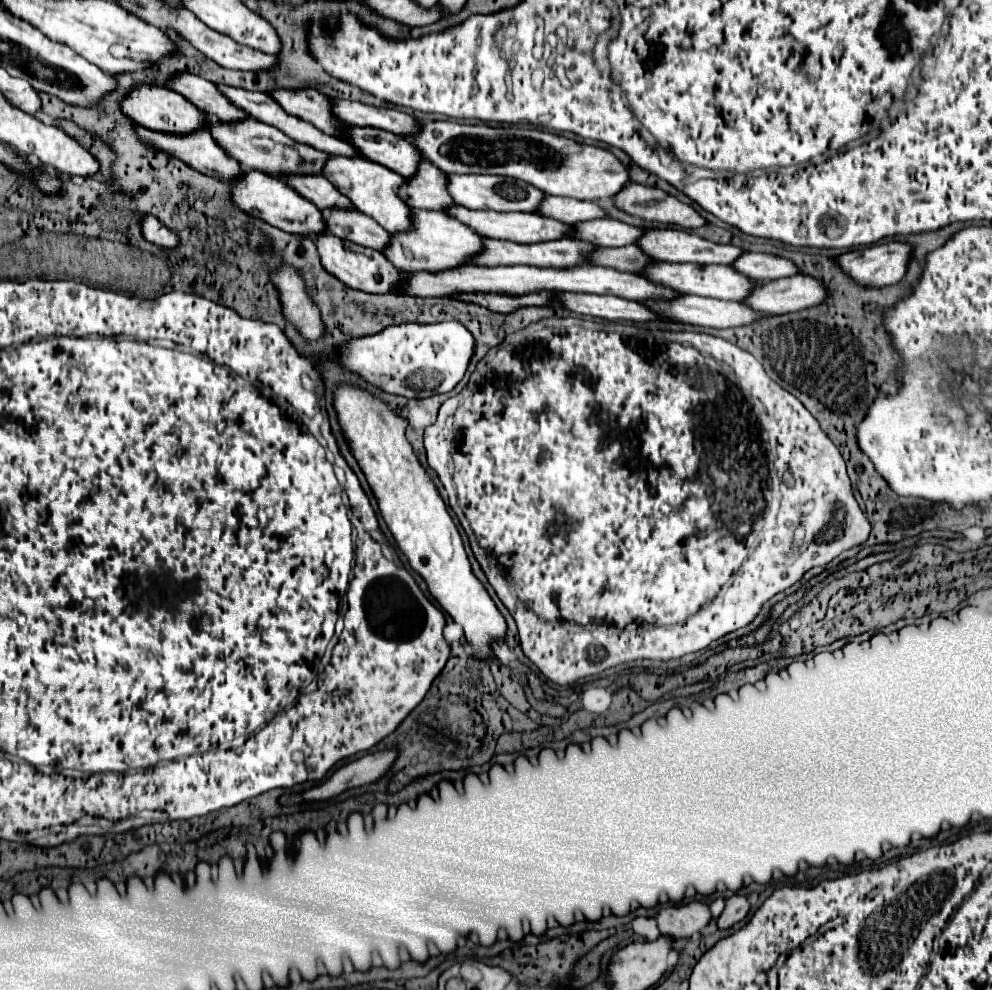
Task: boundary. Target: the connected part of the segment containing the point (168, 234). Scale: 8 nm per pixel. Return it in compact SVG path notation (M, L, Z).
M145 216L143 220L143 236L145 240L165 246L165 248L173 248L177 246L177 236L173 236L173 232L169 228L165 228L157 218L153 216Z

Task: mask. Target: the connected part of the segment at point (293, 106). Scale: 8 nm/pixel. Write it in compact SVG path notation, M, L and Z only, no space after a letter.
M275 88L271 92L271 98L277 104L281 104L281 108L291 116L299 116L301 120L315 124L321 132L327 132L331 136L339 136L339 130L347 126L345 122L335 120L335 116L329 114L329 98L313 88L301 88L301 90Z

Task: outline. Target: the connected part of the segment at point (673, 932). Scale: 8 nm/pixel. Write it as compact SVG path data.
M695 900L689 904L679 904L679 906L673 904L673 906L661 908L655 920L661 934L667 934L679 940L679 938L687 938L701 932L709 924L711 912L705 902Z

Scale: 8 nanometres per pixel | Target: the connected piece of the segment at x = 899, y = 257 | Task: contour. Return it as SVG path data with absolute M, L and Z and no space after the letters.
M889 242L865 246L835 258L835 264L857 284L865 288L885 288L897 284L909 262L909 244Z

